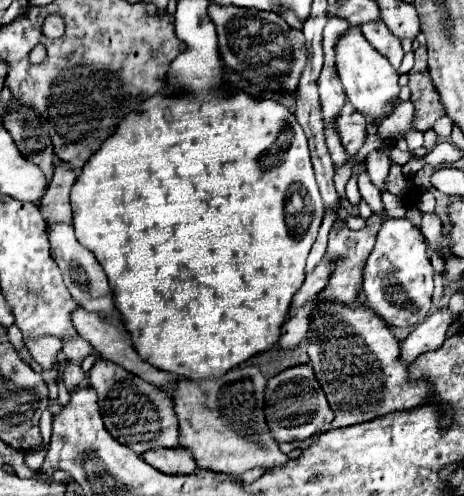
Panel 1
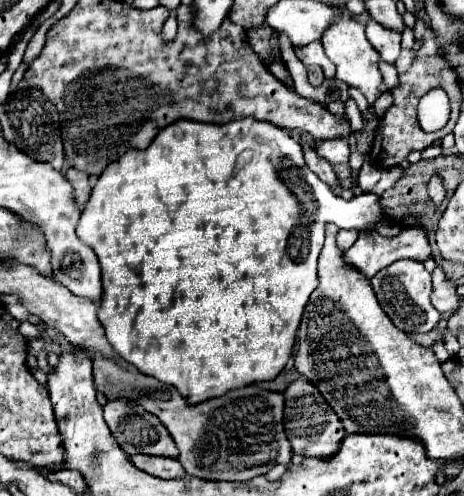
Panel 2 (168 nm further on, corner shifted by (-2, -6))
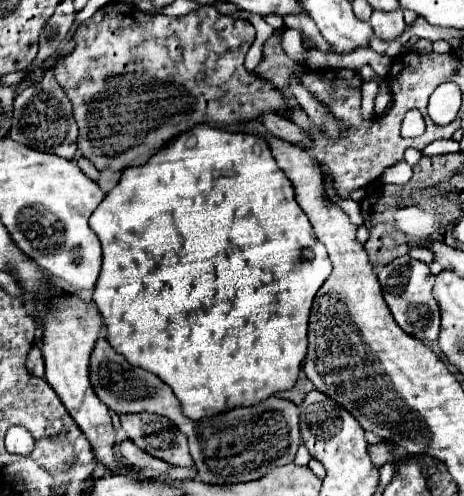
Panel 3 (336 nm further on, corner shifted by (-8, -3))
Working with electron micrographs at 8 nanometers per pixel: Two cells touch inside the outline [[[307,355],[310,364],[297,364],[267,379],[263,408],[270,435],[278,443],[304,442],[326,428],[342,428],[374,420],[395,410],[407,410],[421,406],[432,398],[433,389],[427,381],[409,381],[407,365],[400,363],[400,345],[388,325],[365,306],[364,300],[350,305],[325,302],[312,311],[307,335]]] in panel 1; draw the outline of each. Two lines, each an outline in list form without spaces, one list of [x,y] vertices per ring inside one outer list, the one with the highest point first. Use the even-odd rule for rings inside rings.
[[[364,300],[350,305],[325,302],[312,311],[307,335],[307,355],[310,357],[315,376],[328,400],[333,419],[329,428],[342,428],[374,420],[395,410],[407,410],[421,406],[432,398],[433,389],[427,381],[409,381],[407,365],[400,363],[400,345],[388,325],[377,314],[365,306]]]
[[[297,364],[267,379],[263,408],[270,435],[278,443],[304,442],[330,427],[333,413],[310,364]]]

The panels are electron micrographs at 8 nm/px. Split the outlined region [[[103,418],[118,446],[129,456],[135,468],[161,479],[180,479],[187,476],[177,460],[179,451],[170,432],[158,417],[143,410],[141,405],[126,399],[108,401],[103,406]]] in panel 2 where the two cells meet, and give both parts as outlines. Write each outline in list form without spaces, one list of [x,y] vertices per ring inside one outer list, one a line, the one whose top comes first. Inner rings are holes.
[[[126,399],[108,401],[103,406],[103,418],[118,446],[124,450],[127,456],[142,454],[164,458],[178,458],[178,447],[166,426],[154,414],[143,410],[143,407],[138,403],[133,403],[133,401]]]
[[[134,454],[129,457],[129,460],[135,468],[139,468],[151,476],[157,476],[157,478],[180,479],[187,476],[186,471],[175,458]]]

